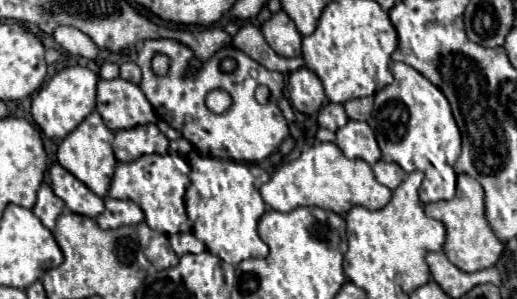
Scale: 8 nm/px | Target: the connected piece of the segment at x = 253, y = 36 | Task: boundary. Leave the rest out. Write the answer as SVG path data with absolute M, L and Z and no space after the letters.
M243 26L235 38L233 38L233 46L243 50L247 56L251 56L255 62L263 64L265 68L269 70L277 70L277 72L293 72L297 68L303 66L303 60L301 58L285 58L285 56L279 56L275 54L275 50L265 42L261 30L257 26Z

